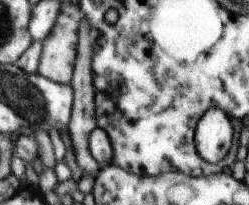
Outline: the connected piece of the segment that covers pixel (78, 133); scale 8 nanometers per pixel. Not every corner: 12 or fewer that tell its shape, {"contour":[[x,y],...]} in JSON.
{"contour":[[82,16],[69,84],[67,135],[76,166],[97,174],[88,150],[96,124],[92,48],[99,32]]}

